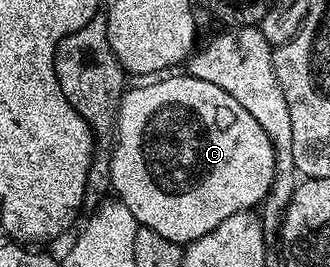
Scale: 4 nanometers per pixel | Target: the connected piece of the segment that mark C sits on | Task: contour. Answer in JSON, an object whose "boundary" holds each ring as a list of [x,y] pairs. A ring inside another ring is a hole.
{"boundary":[[[172,73],[167,77],[157,78],[155,81],[144,81],[141,82],[144,83],[141,87],[129,86],[125,90],[124,95],[120,98],[120,108],[116,114],[116,145],[112,148],[110,177],[115,198],[124,203],[126,209],[130,209],[130,213],[134,213],[139,226],[154,229],[154,233],[160,234],[161,237],[167,237],[169,241],[187,245],[198,237],[210,233],[210,229],[218,229],[218,225],[222,225],[222,221],[226,221],[226,217],[239,211],[251,211],[261,206],[273,181],[276,180],[276,154],[270,137],[266,137],[266,132],[262,130],[262,125],[258,125],[258,121],[254,121],[254,117],[250,117],[250,113],[246,113],[246,109],[242,109],[242,105],[238,105],[238,101],[234,101],[234,97],[230,97],[230,93],[212,87],[210,81],[195,79],[193,75],[176,74],[180,73]]]}

